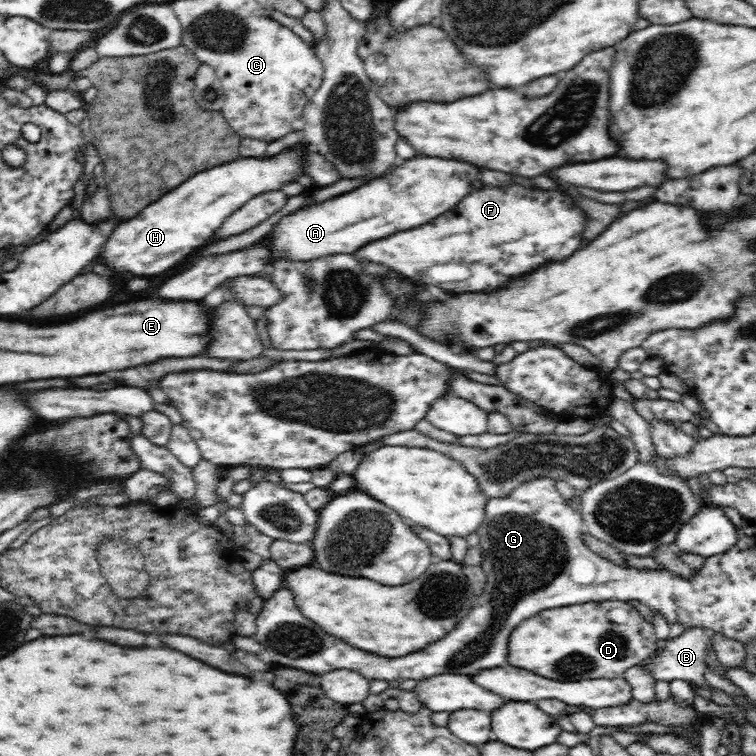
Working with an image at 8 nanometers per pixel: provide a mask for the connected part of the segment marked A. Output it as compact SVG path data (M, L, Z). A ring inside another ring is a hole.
M420 154L412 158L410 160L401 160L398 163L398 168L392 168L392 170L388 170L384 176L378 176L371 180L368 183L368 186L359 186L350 192L342 193L332 198L323 200L319 203L312 203L310 205L306 205L301 209L297 209L295 212L291 214L286 214L286 216L282 216L276 224L274 224L274 228L272 228L267 234L264 240L260 239L259 241L263 242L263 246L267 248L269 252L269 262L280 262L280 260L285 260L285 262L314 262L314 260L320 260L320 258L328 258L328 256L334 256L334 254L348 254L352 256L353 254L358 253L360 248L364 248L364 246L368 246L368 244L372 244L372 242L376 242L376 240L382 240L382 238L388 238L388 236L392 236L392 234L396 234L396 232L402 232L406 230L410 230L411 228L416 228L430 222L430 220L437 218L447 212L452 208L455 204L458 204L470 191L474 190L470 183L476 178L479 178L479 170L480 168L474 168L471 164L460 164L457 160L446 160L445 158L434 158L432 156L421 156Z

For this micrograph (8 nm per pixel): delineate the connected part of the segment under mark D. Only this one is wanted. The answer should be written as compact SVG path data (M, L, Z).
M608 600L574 604L539 612L517 625L508 641L506 664L558 682L623 678L626 670L640 665L655 652L658 640L654 625L646 621L630 603Z

